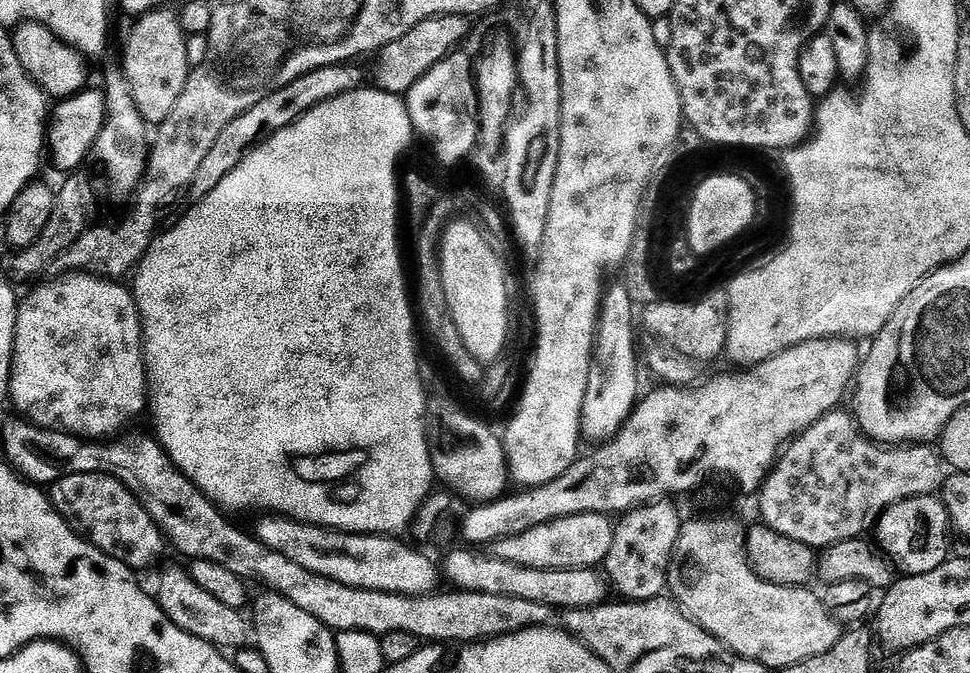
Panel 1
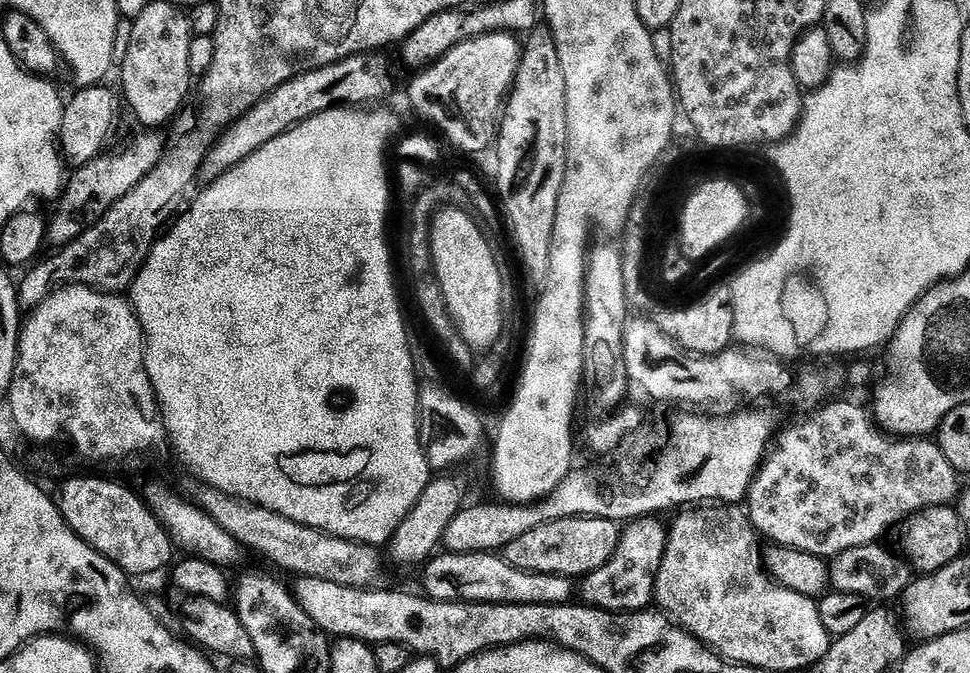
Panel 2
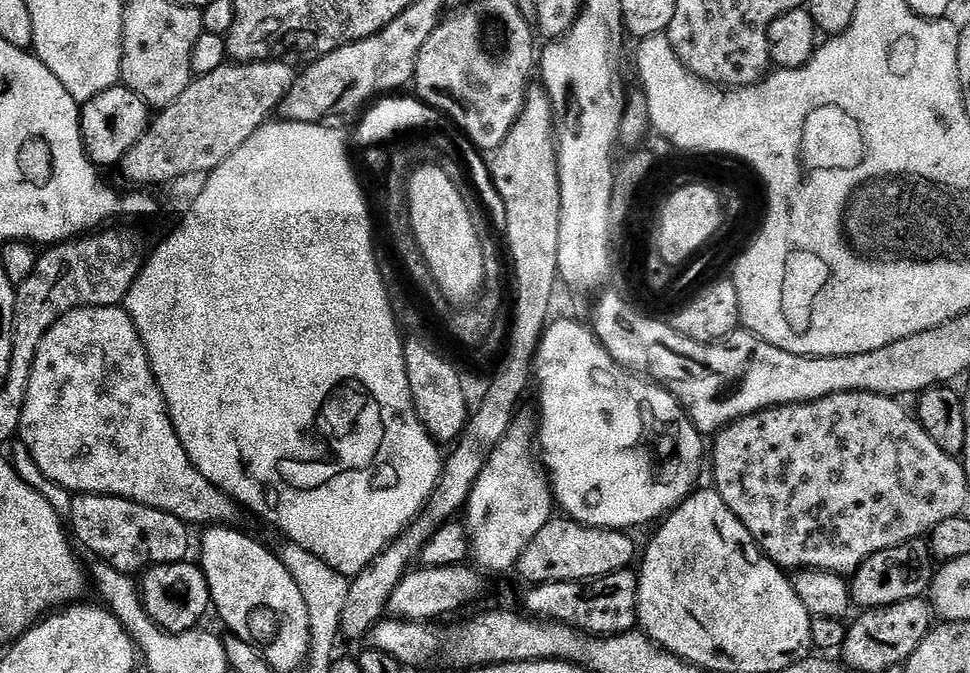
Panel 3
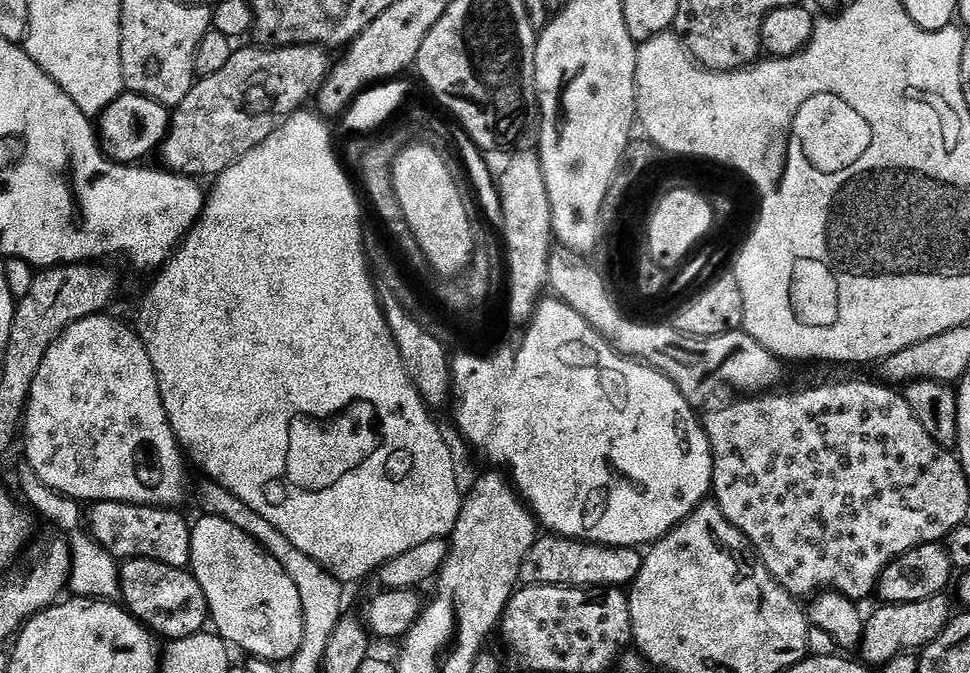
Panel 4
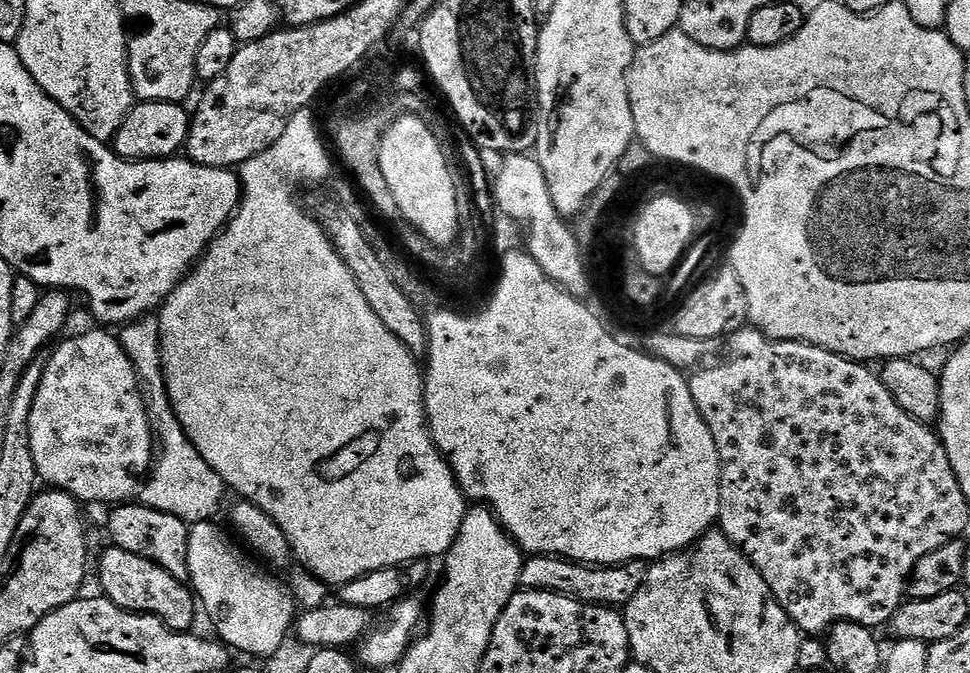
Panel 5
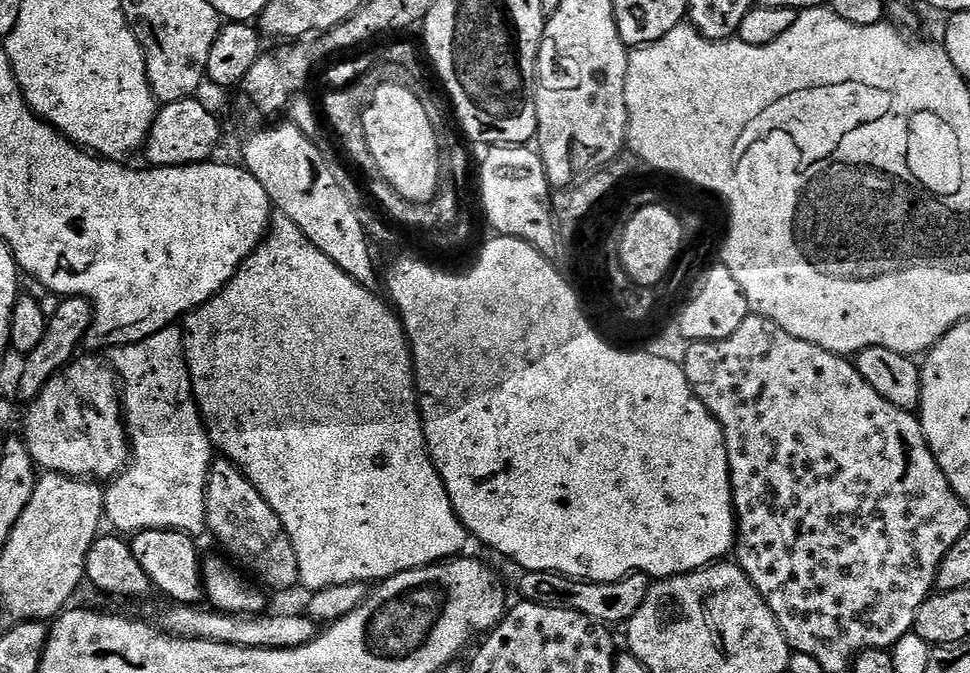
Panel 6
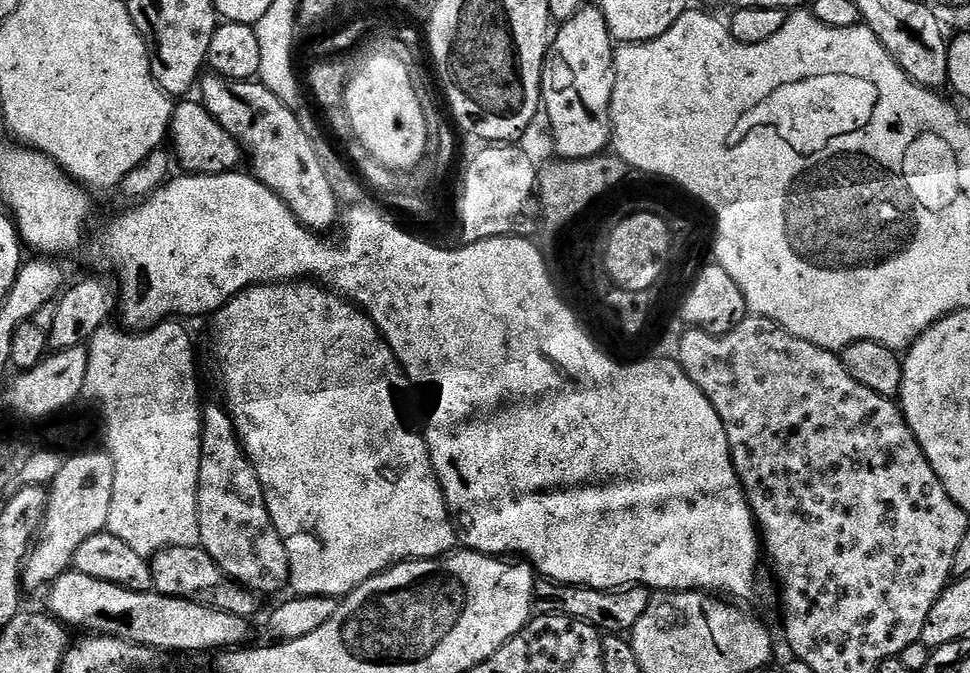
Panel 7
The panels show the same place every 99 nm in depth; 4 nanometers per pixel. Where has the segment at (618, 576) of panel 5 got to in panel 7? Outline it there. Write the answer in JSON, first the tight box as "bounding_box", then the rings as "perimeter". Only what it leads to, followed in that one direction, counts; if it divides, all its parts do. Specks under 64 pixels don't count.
{"bounding_box":[534,578,653,634],"perimeter":[[[540,578],[534,584],[534,604],[541,613],[569,616],[593,624],[604,634],[628,634],[646,614],[653,593],[643,584],[623,588],[586,588],[583,584],[560,584],[557,580]]]}

